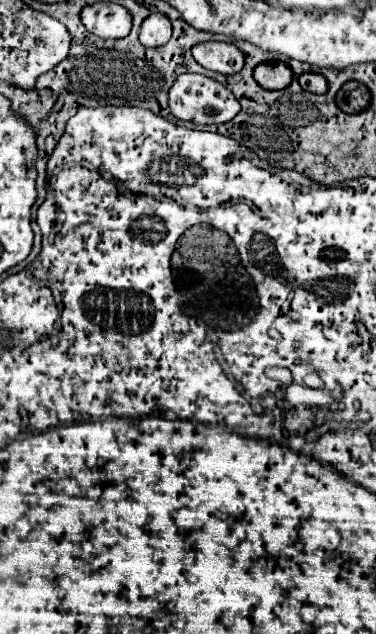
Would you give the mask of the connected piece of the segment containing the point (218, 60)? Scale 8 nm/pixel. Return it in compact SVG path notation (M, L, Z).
M203 42L193 46L193 58L207 70L219 74L237 74L245 64L245 54L235 44Z

